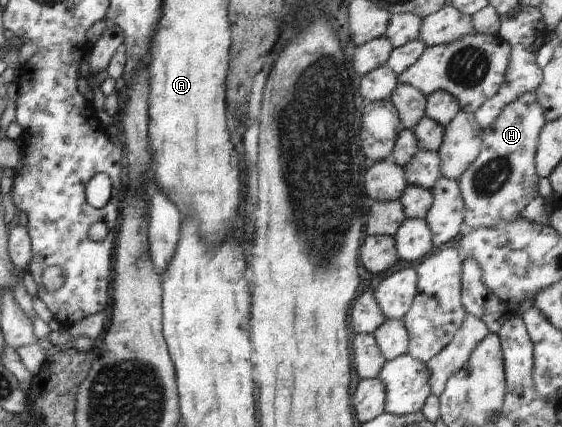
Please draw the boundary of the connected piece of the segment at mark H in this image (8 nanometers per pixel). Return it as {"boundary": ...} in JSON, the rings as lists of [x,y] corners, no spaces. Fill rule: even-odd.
{"boundary":[[[534,92],[525,93],[506,105],[498,119],[488,129],[483,129],[482,151],[459,179],[466,230],[504,227],[502,223],[516,221],[526,205],[538,196],[535,153],[540,131],[546,123]]]}

